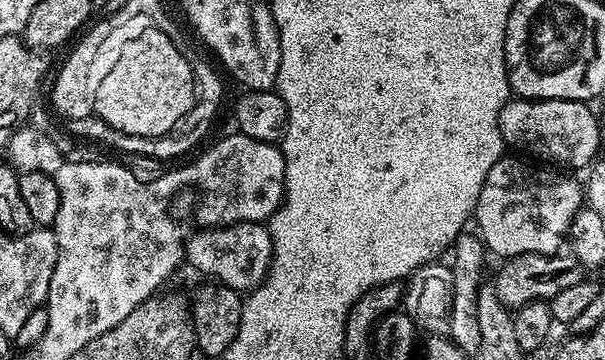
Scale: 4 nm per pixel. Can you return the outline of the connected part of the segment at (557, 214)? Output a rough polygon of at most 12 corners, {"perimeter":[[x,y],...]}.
{"perimeter":[[502,156],[475,211],[501,260],[556,254],[583,208],[565,172]]}

